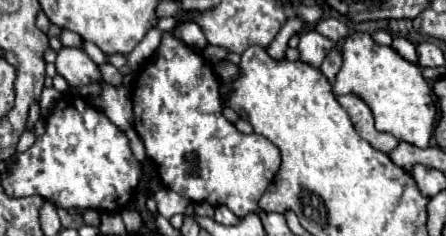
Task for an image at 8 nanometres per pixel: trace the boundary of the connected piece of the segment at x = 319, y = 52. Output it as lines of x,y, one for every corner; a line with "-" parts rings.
308,30
300,36
300,44
298,44
298,52
300,52
300,60
320,68
322,60
326,58
328,50
332,50
332,42
320,34
316,34
316,30

